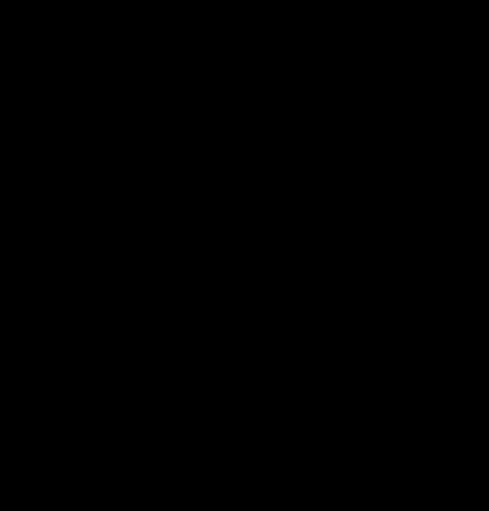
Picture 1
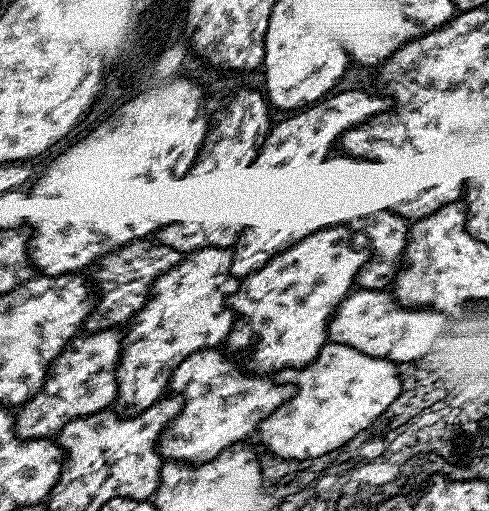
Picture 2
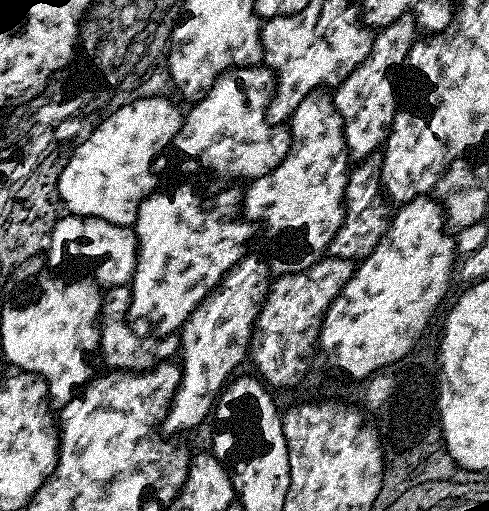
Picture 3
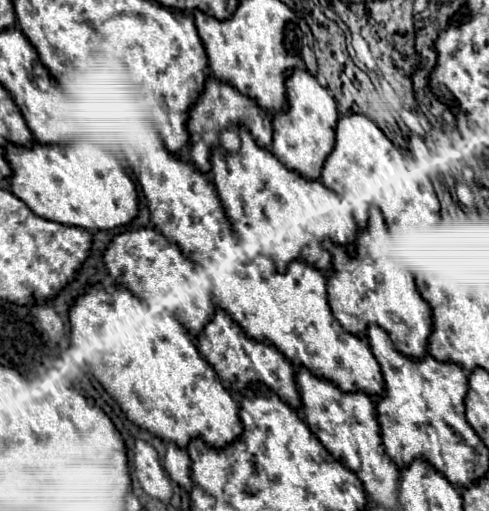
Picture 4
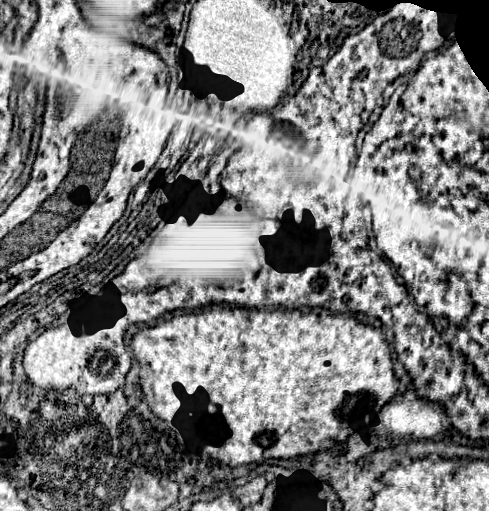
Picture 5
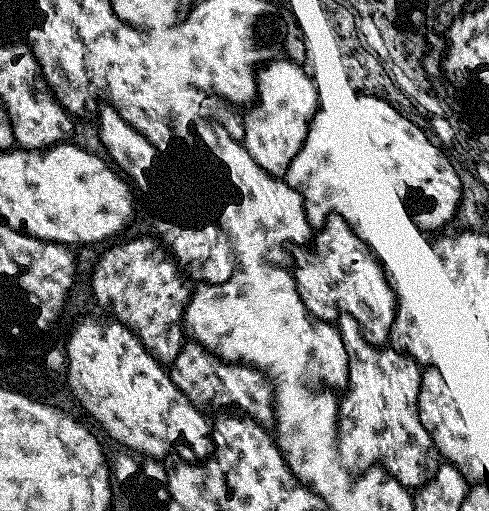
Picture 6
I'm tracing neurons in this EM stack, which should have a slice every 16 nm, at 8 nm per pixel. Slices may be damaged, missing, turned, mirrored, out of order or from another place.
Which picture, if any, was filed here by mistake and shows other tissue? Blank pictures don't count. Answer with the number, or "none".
5

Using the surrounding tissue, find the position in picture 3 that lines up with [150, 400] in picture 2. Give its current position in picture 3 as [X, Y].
[301, 108]

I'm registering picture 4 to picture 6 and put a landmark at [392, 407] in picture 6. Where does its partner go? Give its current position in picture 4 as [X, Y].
[435, 407]

